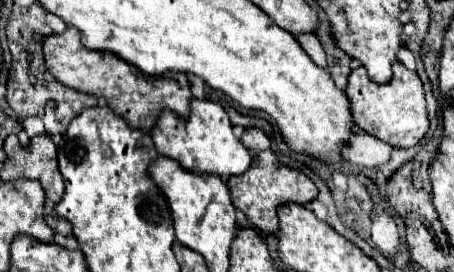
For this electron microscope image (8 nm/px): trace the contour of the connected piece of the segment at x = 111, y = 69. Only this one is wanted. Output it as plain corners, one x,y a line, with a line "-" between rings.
68,27
64,33
44,37
44,61
46,71
56,77
56,81
70,89
78,89
80,93
104,97
108,107
124,117
124,121
128,121
128,125
134,129
152,129
158,121
158,115
166,107
176,111
180,117
190,113
192,93
184,75
150,77
134,65
120,61
120,57
114,57
114,53
102,53
84,47
80,43
80,33
74,27

